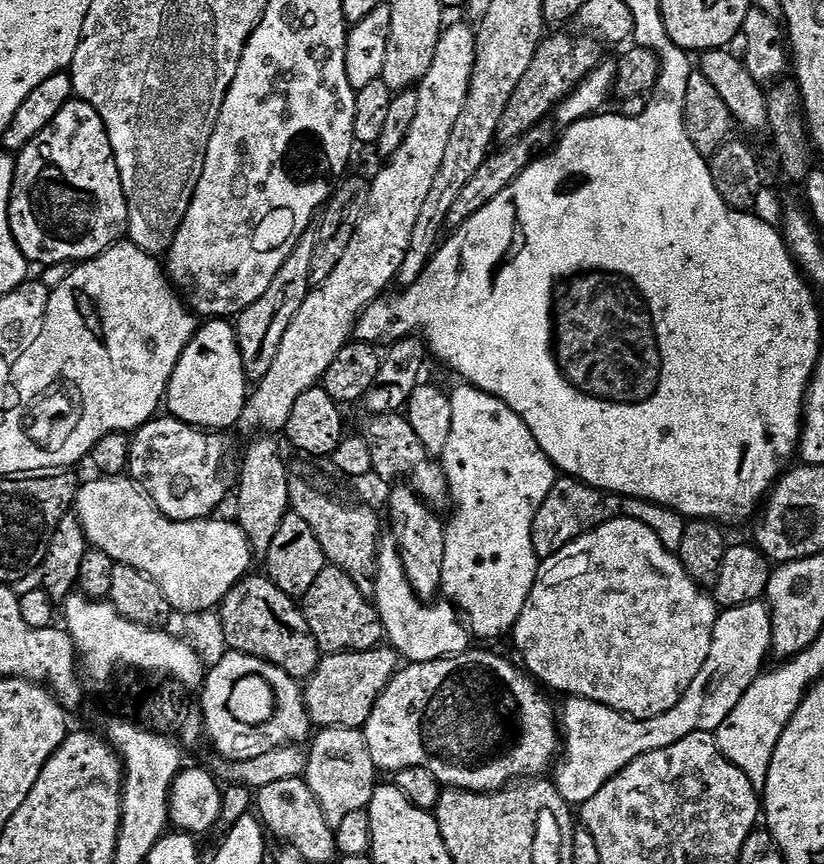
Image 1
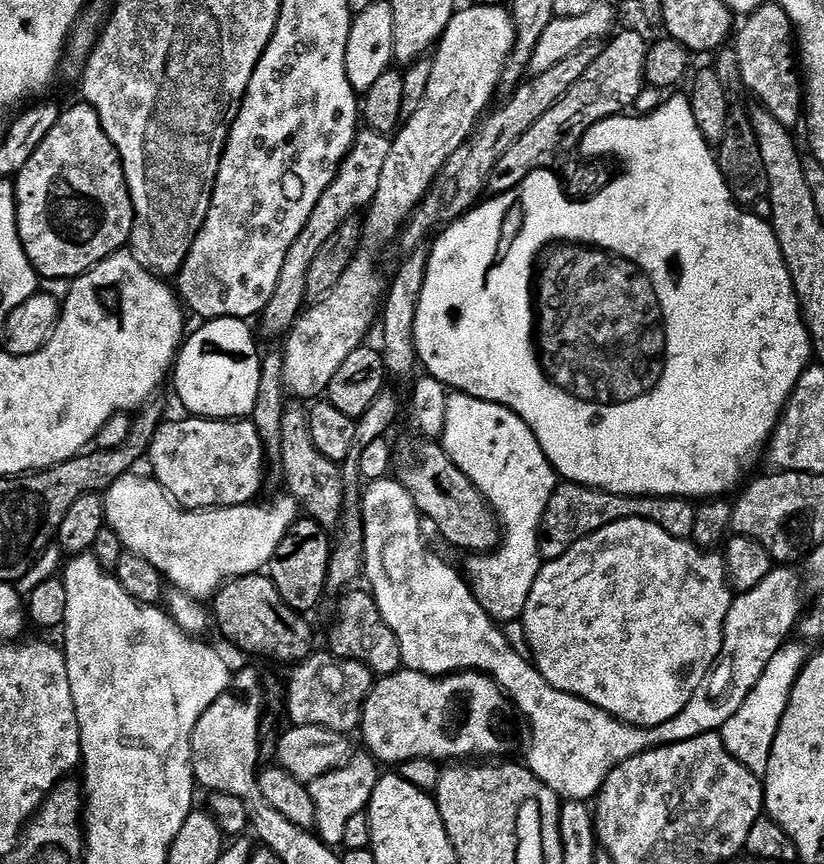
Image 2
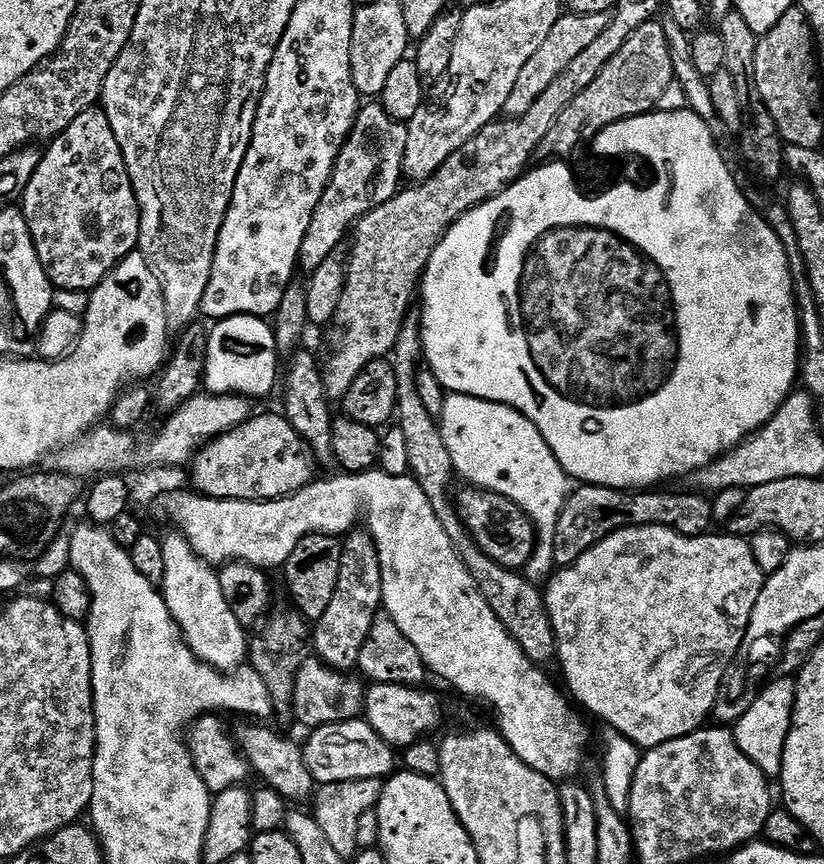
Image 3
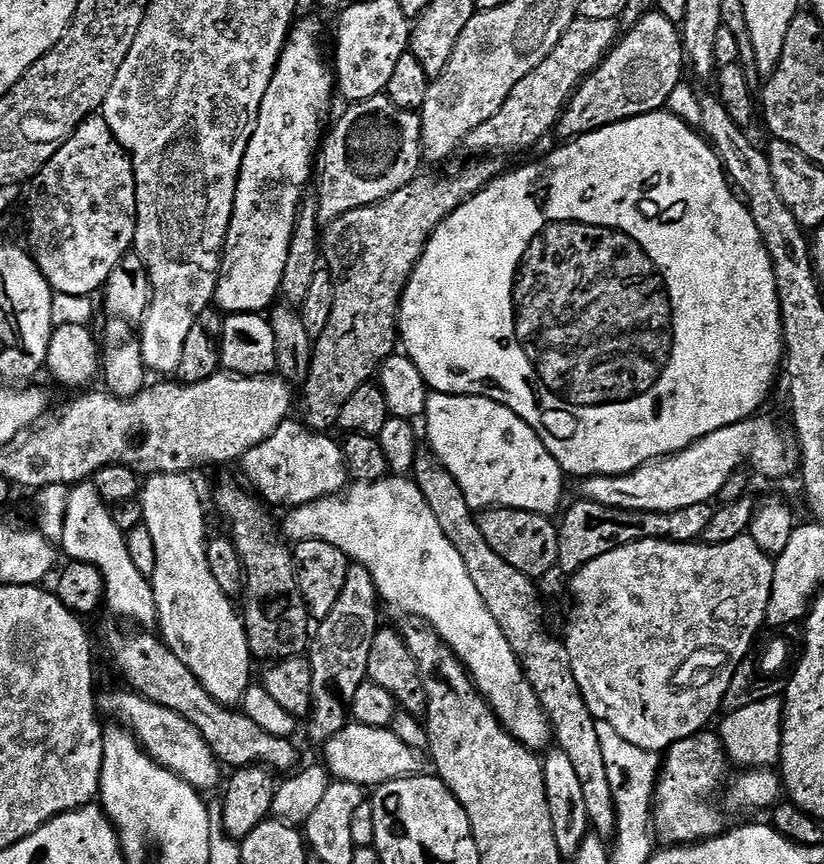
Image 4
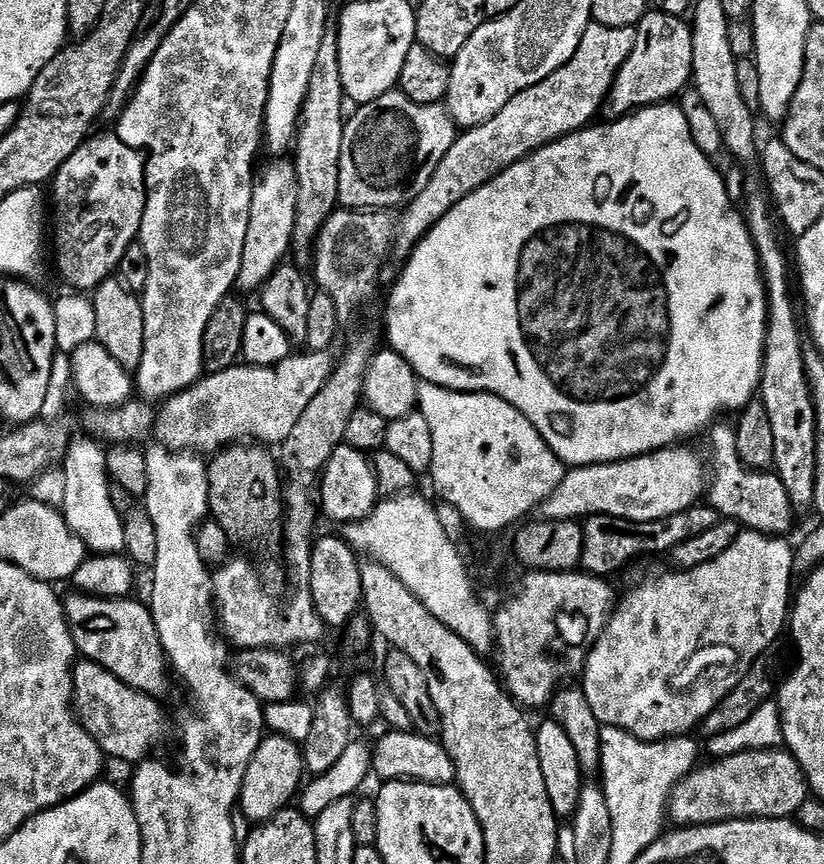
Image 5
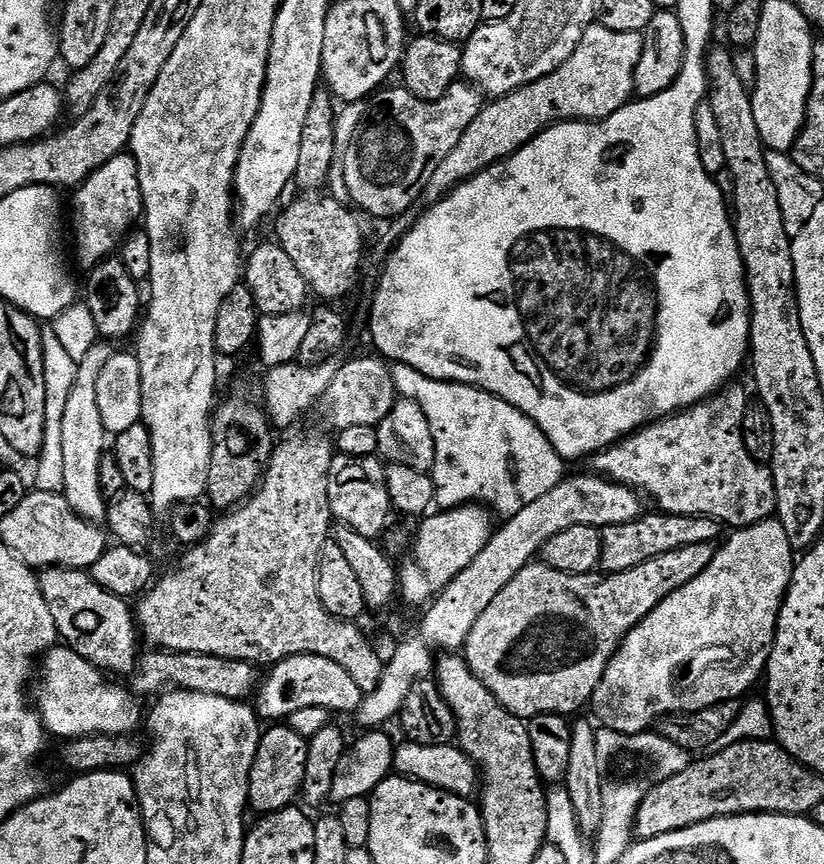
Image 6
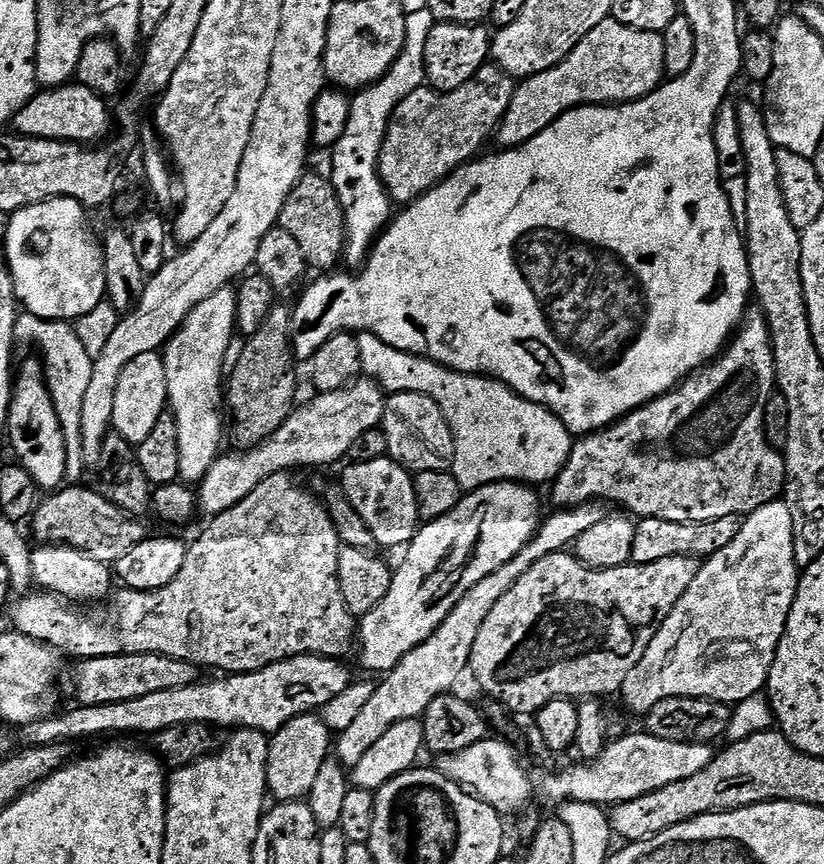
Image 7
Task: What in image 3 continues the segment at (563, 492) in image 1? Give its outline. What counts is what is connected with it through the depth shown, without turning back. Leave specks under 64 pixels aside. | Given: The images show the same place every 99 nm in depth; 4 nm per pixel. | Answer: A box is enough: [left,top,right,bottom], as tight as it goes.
[552,484,713,566]

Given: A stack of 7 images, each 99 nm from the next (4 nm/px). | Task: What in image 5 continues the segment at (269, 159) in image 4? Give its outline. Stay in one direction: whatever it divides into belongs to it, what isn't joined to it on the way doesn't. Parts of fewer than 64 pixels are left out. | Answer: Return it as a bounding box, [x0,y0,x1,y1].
[236,158,296,293]

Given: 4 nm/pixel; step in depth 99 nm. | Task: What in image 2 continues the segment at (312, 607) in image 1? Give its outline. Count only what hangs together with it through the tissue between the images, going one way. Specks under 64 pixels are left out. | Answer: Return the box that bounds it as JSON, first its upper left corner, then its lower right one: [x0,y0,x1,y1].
[327,590,401,677]

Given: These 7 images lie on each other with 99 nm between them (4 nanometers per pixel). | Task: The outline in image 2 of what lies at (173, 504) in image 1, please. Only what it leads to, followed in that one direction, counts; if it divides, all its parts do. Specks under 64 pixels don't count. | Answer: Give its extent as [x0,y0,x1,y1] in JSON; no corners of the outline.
[147,415,266,510]

